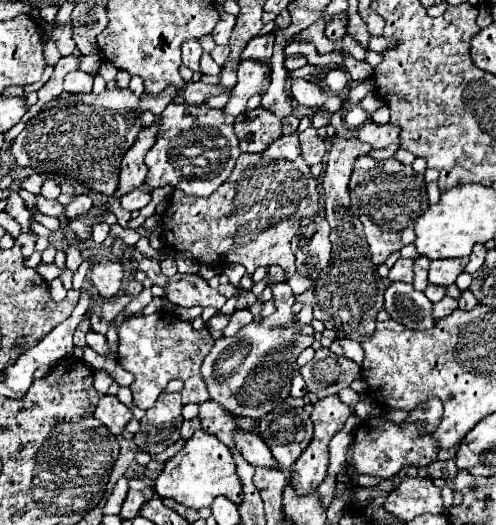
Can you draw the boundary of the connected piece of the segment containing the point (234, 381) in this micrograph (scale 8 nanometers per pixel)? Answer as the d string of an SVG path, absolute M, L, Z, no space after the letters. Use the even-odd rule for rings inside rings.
M288 283L272 287L276 313L260 323L250 323L242 327L234 337L216 339L212 351L204 357L202 377L212 389L208 391L214 401L228 401L228 411L240 415L266 415L290 393L292 371L296 367L296 357L312 345L314 337L300 335L292 329L296 317L292 315L294 293ZM236 403L236 405L234 405Z

